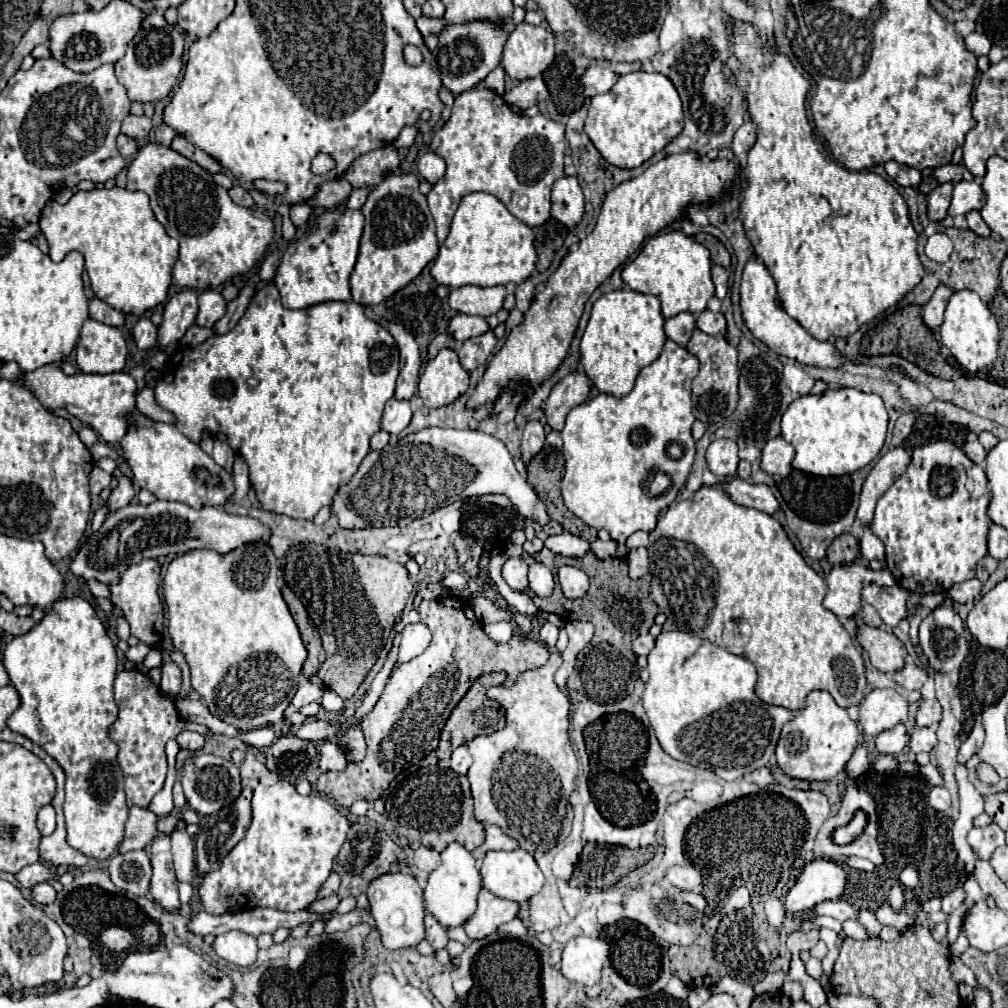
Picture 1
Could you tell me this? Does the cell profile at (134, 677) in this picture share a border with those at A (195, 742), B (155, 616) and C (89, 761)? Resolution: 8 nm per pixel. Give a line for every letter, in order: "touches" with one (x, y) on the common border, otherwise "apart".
A: touches (191, 731)
B: apart
C: touches (115, 742)

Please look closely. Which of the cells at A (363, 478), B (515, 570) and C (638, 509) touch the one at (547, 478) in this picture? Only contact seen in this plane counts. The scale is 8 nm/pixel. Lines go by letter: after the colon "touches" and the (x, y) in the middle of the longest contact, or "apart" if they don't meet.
A: touches (538, 496)
B: apart
C: touches (561, 494)

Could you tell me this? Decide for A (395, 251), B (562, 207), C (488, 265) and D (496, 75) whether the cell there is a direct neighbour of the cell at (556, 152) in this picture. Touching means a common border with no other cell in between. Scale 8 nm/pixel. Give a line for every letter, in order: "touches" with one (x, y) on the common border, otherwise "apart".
A: touches (433, 220)
B: touches (550, 193)
C: touches (497, 199)
D: touches (491, 90)

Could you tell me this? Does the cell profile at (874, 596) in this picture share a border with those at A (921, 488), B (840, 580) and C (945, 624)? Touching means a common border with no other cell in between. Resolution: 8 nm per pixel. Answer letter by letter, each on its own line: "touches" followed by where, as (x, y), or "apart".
A: touches (903, 586)
B: touches (876, 585)
C: apart

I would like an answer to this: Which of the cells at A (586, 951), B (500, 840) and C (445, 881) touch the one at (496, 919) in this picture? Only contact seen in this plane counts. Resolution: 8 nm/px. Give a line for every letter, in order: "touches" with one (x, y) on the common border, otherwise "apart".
A: apart
B: apart
C: touches (475, 908)

